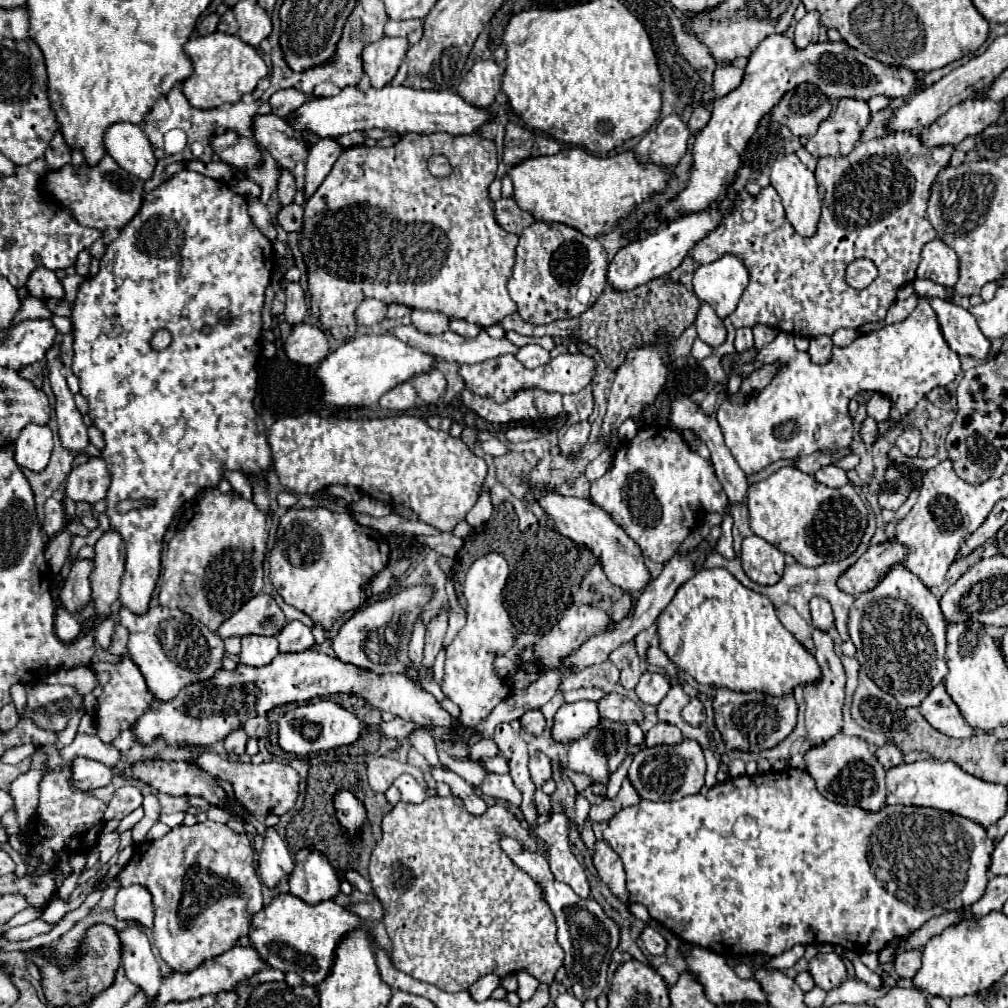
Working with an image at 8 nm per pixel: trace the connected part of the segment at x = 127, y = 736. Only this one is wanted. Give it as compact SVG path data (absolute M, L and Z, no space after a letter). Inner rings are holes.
M124 731L124 733L120 733L120 735L112 741L112 745L114 745L116 749L120 749L120 751L128 751L130 747L136 745L136 741L134 741L134 737L132 737L130 731Z

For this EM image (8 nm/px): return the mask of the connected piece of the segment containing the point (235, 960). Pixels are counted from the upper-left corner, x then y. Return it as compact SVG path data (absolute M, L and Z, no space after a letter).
M232 947L222 955L216 955L212 959L202 961L196 969L188 971L188 973L178 973L172 971L170 975L162 977L162 985L160 991L154 999L148 1001L148 1007L162 1007L168 1001L190 1001L208 993L220 993L220 991L230 991L238 981L252 977L256 971L266 969L268 965L264 965L264 961L260 961L260 955L252 949L252 947Z

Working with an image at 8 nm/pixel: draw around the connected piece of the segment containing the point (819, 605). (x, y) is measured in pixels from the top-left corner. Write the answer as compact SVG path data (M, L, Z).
M814 597L810 601L810 611L812 611L812 623L816 629L820 631L830 631L834 627L834 615L832 615L832 607L826 599L822 597Z

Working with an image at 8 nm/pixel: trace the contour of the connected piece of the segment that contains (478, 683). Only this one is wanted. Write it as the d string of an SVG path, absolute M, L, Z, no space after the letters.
M500 553L478 557L466 573L464 597L468 601L468 621L446 649L446 673L442 681L442 691L460 707L460 723L464 725L478 725L484 721L510 693L510 687L492 671L496 655L508 651L514 643L514 637L518 635L502 605L502 589L506 585L508 573L508 563Z

